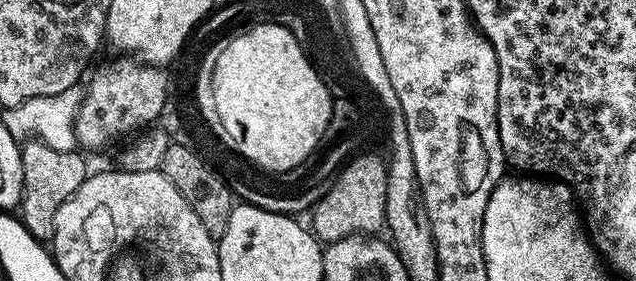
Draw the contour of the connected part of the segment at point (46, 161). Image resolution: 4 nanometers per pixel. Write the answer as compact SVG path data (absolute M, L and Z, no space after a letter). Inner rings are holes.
M36 139L26 140L22 144L24 195L21 197L19 217L30 234L42 243L53 240L55 211L82 186L89 176L87 163L80 155L83 156L76 150L57 151Z

